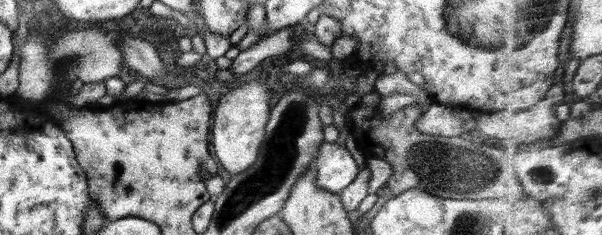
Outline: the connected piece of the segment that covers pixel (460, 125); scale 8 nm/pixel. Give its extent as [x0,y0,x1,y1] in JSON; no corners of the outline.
[416,102,472,136]

